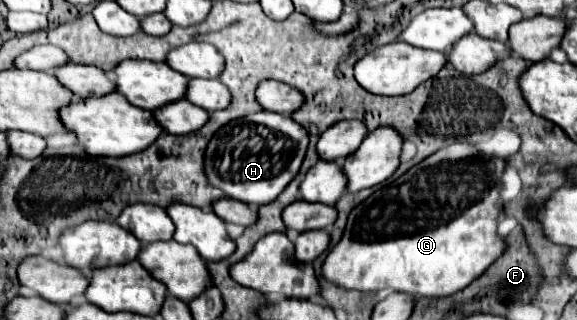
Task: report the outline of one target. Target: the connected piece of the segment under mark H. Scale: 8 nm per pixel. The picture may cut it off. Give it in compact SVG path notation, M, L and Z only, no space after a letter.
M259 111L221 127L205 151L205 173L213 187L249 205L267 205L295 179L309 145L307 131L291 117Z

